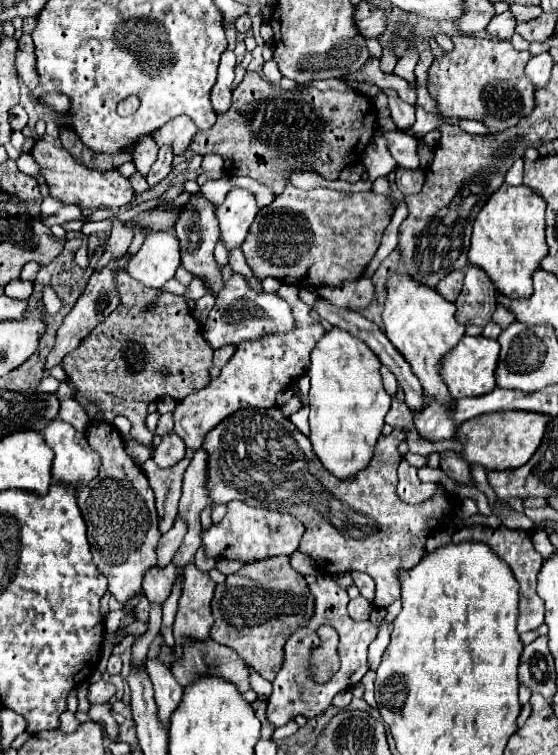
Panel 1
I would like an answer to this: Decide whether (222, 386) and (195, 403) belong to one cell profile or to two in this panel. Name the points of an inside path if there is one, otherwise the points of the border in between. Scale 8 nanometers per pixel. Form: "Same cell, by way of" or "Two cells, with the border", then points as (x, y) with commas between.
Same cell, by way of (209, 392)

